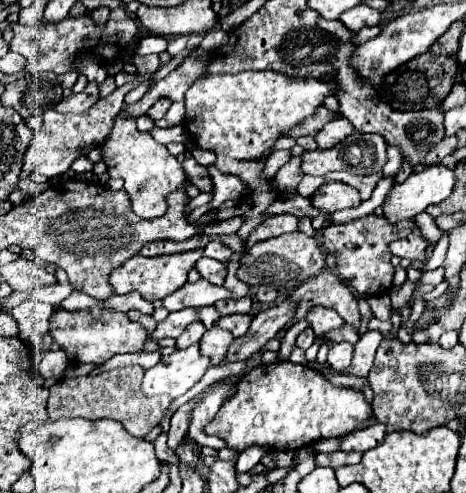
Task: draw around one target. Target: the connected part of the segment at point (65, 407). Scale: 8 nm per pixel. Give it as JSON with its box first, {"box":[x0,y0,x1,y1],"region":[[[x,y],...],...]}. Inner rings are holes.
{"box":[48,366,170,438],"region":[[[126,366],[118,374],[102,372],[96,376],[78,376],[78,378],[62,378],[54,386],[50,386],[48,396],[48,416],[50,420],[58,418],[110,418],[120,422],[132,436],[144,438],[154,426],[160,424],[166,408],[170,406],[170,398],[146,398],[140,392],[140,382],[144,376],[142,366]]]}

